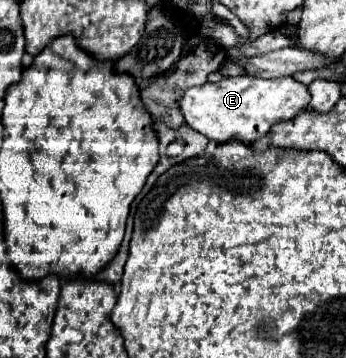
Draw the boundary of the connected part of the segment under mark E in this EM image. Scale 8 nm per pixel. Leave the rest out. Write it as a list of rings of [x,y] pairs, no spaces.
[[[241,74],[235,78],[223,78],[217,84],[207,82],[203,86],[193,86],[183,94],[179,104],[185,122],[209,140],[225,142],[235,138],[249,144],[263,138],[277,120],[289,120],[301,112],[301,108],[307,108],[309,86],[297,82],[293,76],[267,80],[261,76]]]

